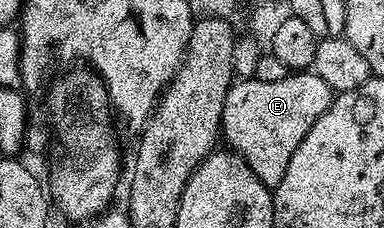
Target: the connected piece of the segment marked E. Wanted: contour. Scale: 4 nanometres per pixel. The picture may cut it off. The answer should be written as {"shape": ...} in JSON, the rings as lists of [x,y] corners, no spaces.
{"shape":[[[297,70],[279,78],[279,82],[259,82],[241,78],[227,90],[221,115],[221,136],[255,170],[255,178],[271,190],[283,182],[291,154],[299,150],[299,142],[311,126],[329,109],[331,93],[327,82],[312,70]]]}

